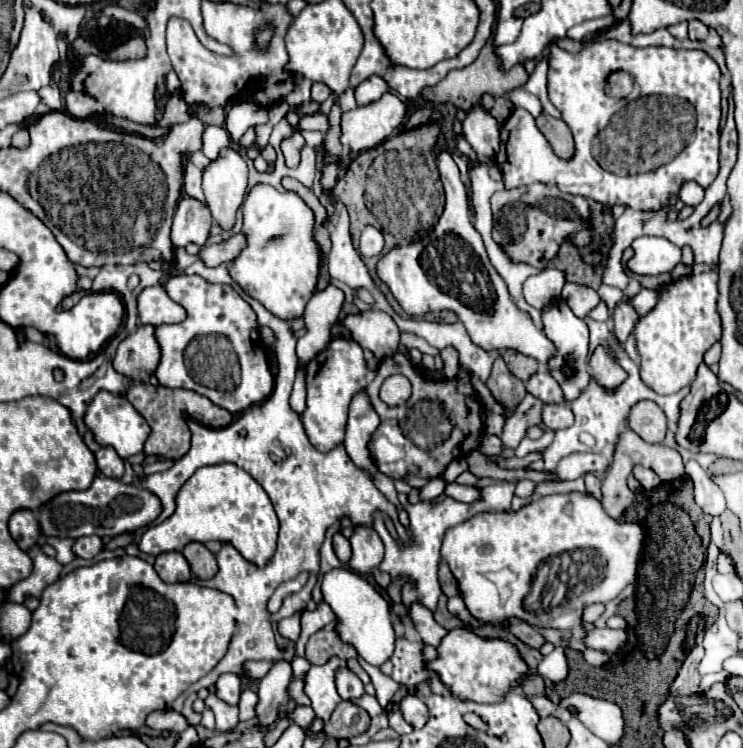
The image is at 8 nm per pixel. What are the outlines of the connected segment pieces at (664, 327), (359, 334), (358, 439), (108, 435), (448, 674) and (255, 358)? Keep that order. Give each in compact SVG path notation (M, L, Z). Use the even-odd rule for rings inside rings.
M710 270L666 284L666 288L660 290L656 308L636 322L634 338L640 354L640 378L656 394L674 394L690 386L706 350L720 340L722 328L716 312L716 280L718 274Z
M364 310L358 314L348 314L336 324L344 326L350 336L362 346L374 352L378 360L392 356L398 350L400 330L396 322L380 310Z
M358 392L350 404L350 414L348 414L348 428L346 428L346 452L350 456L350 460L354 462L356 468L364 470L364 472L378 472L378 466L370 454L370 440L372 434L376 432L380 424L378 414L374 412L372 404L368 402L364 392Z
M100 390L100 394L96 394L96 398L92 398L88 404L88 410L84 412L84 424L100 446L112 446L120 458L142 452L142 446L150 434L150 426L126 398L120 394L108 394L106 390Z
M466 624L462 628L450 630L436 646L438 658L426 662L426 670L436 672L440 680L448 686L454 698L472 700L480 704L496 704L502 702L506 692L514 682L522 680L528 672L528 664L520 656L520 650L502 638L484 638L472 632L472 626Z
M188 274L170 276L162 286L166 294L186 310L188 316L184 322L176 326L162 326L156 330L156 340L160 342L160 366L156 368L158 382L168 388L184 388L184 390L198 392L206 396L210 402L214 402L216 406L232 414L240 414L248 406L266 400L268 394L272 392L274 376L268 366L262 336L258 332L256 314L250 308L250 304L242 300L240 294L232 290L232 286L212 284L196 274L194 276L188 276ZM210 332L218 334L218 340L220 336L228 336L240 362L230 362L230 356L226 356L226 364L220 362L218 346L214 348L214 352L212 348L208 348L210 354L206 356L206 344L198 344L196 340L202 340L202 334L206 336ZM182 354L184 354L184 362L182 362ZM230 364L236 364L236 366L232 368ZM240 368L242 368L242 380L240 380L240 372L236 372Z

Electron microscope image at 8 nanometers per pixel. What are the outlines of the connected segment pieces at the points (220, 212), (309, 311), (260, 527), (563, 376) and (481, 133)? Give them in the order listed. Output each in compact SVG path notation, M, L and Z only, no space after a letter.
M232 148L222 150L220 158L210 162L204 170L202 188L206 194L206 204L212 212L214 224L226 232L236 224L236 212L246 192L246 178L246 162Z
M328 284L324 290L316 292L308 302L304 312L304 322L308 332L302 338L298 338L296 346L296 354L302 364L314 358L330 342L332 338L330 326L332 322L338 320L342 302L344 302L344 292L334 284Z
M230 462L202 466L188 478L188 482L176 494L176 510L170 518L158 524L154 530L146 530L138 548L146 554L162 554L182 550L188 542L228 542L248 562L266 566L276 552L278 518L264 488L242 468Z
M562 300L542 310L542 322L544 334L556 346L556 354L552 356L552 362L548 362L548 374L560 384L564 400L576 400L586 390L592 378L592 374L588 374L588 326L582 318L574 316L574 312Z
M482 104L472 106L462 122L464 138L482 156L494 156L500 148L500 122L482 108Z

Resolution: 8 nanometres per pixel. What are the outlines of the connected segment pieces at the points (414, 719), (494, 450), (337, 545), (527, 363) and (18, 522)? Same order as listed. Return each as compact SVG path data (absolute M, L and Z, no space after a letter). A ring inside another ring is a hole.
M406 696L400 704L404 720L414 728L422 728L428 722L428 708L418 696Z
M482 436L482 442L480 442L480 452L482 454L500 454L502 452L502 440L498 436Z
M340 532L334 536L334 552L342 564L350 560L350 542Z
M504 350L502 356L504 356L510 372L520 380L528 380L540 366L534 358L528 358L524 354L516 354L516 350Z
M18 510L18 512L14 512L12 518L10 518L10 522L8 522L8 526L10 526L12 538L16 540L16 544L24 552L28 552L32 546L36 546L38 540L40 540L40 536L42 536L40 534L40 524L36 522L34 512L30 512L30 510Z

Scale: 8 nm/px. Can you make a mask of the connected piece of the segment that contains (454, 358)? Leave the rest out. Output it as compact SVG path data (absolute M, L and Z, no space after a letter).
M446 346L442 352L440 352L442 360L444 360L444 374L448 378L454 378L458 374L458 368L460 368L460 362L458 362L458 354L456 350L452 350L452 346Z

